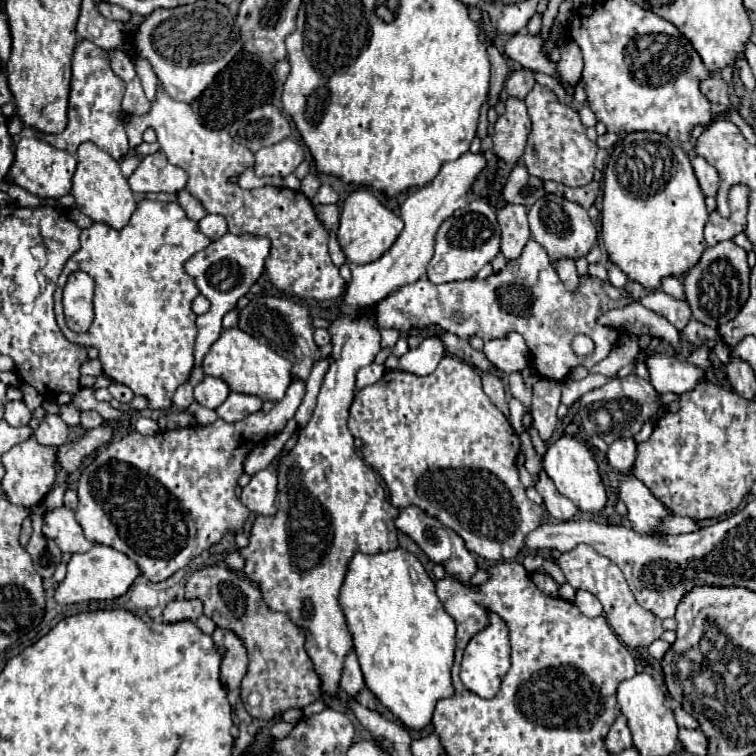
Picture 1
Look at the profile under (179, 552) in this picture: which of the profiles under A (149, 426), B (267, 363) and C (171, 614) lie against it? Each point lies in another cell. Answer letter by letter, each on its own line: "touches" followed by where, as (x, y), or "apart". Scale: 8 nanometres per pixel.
A: touches (147, 434)
B: touches (284, 393)
C: apart

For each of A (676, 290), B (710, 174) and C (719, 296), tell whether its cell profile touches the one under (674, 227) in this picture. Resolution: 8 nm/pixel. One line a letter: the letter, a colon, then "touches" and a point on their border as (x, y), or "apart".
A: touches (666, 277)
B: touches (696, 176)
C: touches (697, 262)

